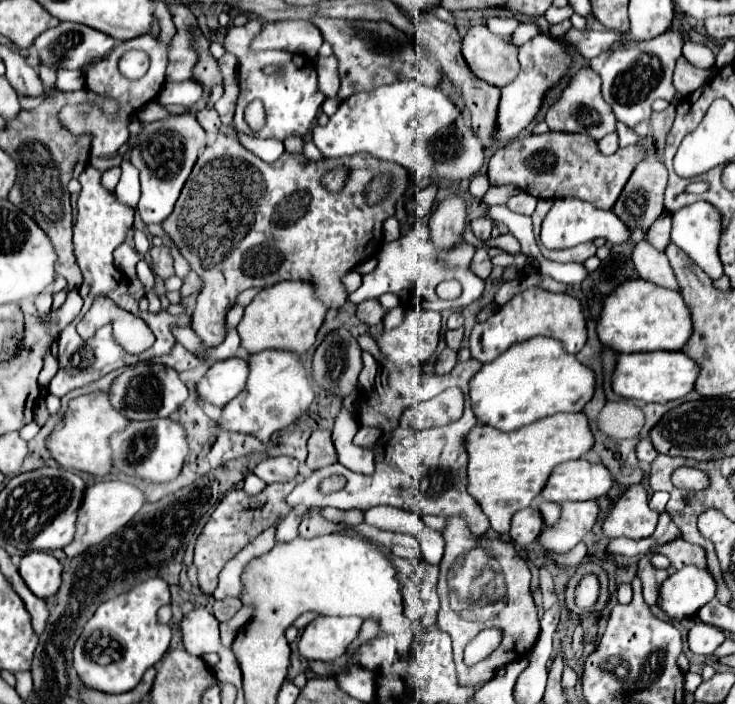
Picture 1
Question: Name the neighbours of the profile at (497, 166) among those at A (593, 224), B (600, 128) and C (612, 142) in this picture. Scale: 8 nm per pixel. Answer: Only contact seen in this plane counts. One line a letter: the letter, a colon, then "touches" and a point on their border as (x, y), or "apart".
A: touches (581, 200)
B: touches (575, 133)
C: touches (603, 152)

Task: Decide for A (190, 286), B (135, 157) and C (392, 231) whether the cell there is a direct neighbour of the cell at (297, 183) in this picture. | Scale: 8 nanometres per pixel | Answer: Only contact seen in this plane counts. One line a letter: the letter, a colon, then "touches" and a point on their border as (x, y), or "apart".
A: touches (200, 278)
B: touches (186, 181)
C: touches (383, 224)

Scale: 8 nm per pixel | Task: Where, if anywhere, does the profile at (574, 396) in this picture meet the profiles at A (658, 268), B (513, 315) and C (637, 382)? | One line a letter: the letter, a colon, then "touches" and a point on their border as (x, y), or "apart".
A: apart
B: touches (531, 338)
C: apart

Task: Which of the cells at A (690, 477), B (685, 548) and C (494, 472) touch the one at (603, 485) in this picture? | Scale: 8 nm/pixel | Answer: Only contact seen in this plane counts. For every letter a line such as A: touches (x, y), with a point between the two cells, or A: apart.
A: apart
B: apart
C: touches (553, 469)

